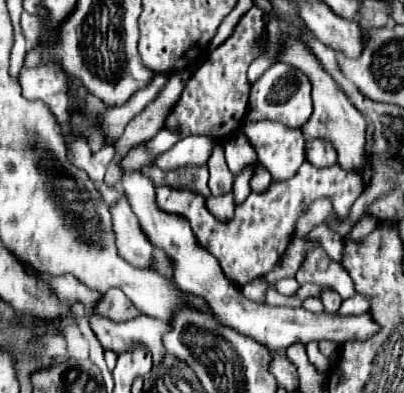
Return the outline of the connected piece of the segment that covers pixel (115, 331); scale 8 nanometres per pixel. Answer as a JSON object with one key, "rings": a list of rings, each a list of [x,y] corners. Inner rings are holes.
{"rings":[[[90,315],[88,319],[90,329],[94,331],[100,345],[108,351],[122,351],[122,347],[130,347],[130,343],[142,343],[152,351],[154,363],[162,359],[164,347],[162,347],[162,329],[160,321],[152,319],[148,315],[140,315],[130,321],[110,321],[100,315]]]}

